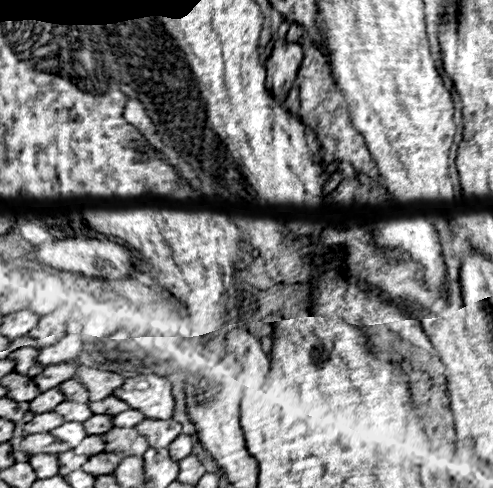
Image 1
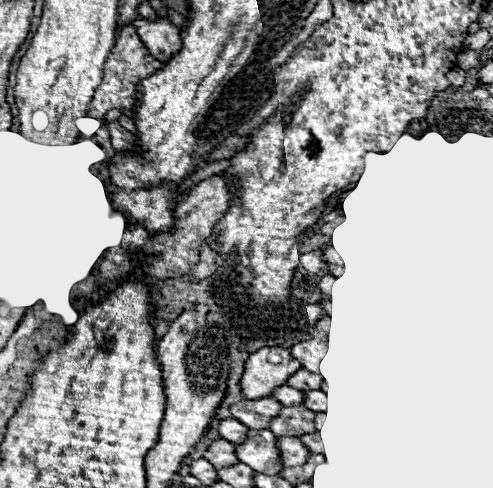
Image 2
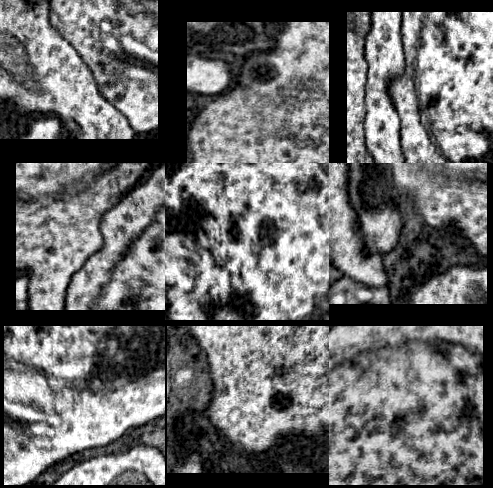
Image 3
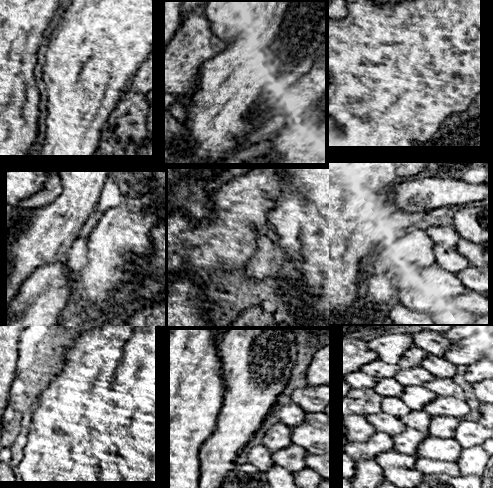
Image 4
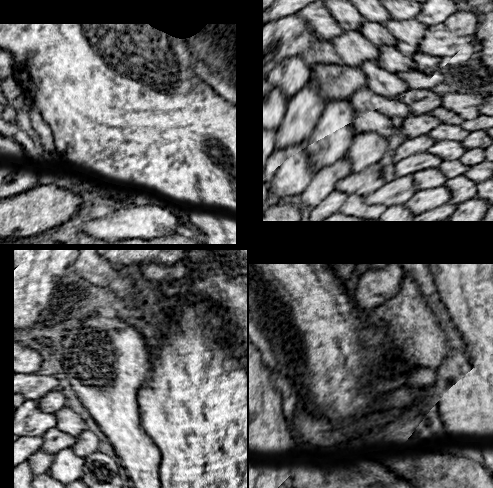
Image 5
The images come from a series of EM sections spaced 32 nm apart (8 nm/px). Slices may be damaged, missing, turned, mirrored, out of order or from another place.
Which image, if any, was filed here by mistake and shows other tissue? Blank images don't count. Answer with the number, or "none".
3

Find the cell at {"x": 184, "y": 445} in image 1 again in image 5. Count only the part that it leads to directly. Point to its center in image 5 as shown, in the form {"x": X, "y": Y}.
{"x": 54, "y": 400}

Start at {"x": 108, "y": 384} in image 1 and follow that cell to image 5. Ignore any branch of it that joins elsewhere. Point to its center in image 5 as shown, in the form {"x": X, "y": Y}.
{"x": 463, "y": 105}

